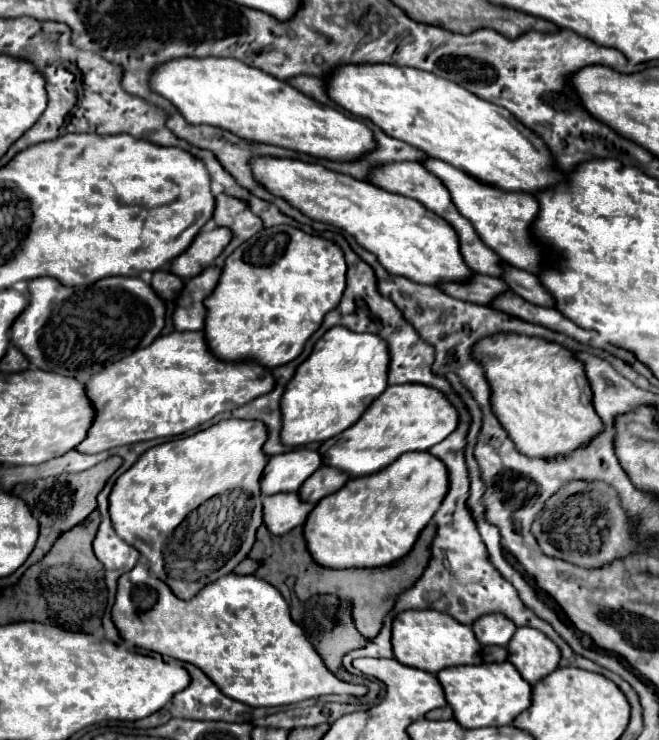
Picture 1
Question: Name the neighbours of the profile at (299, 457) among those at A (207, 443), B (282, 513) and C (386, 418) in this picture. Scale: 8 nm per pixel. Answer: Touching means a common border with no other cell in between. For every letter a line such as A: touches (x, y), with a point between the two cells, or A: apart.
A: touches (260, 478)
B: touches (280, 492)
C: touches (320, 457)

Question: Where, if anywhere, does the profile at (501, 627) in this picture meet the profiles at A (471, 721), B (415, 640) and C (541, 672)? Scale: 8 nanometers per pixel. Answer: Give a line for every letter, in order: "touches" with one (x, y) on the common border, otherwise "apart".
A: apart
B: touches (475, 636)
C: touches (511, 636)

